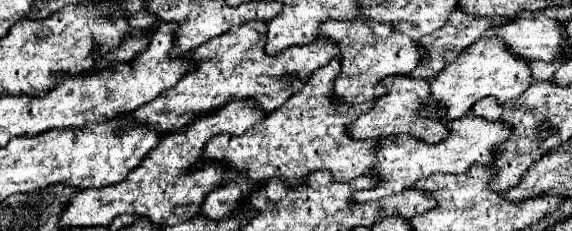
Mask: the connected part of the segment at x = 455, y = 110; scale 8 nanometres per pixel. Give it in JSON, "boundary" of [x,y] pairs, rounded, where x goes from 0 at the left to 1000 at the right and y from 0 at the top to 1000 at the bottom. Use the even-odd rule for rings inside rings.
{"boundary":[[[841,160],[830,195],[820,195],[792,273],[771,299],[750,359],[750,429],[747,455],[733,481],[740,506],[764,506],[764,472],[774,463],[778,515],[792,524],[809,506],[834,429],[865,420],[869,446],[886,446],[907,420],[914,394],[925,385],[928,359],[928,299],[918,255],[900,255],[890,238],[865,160]]]}

